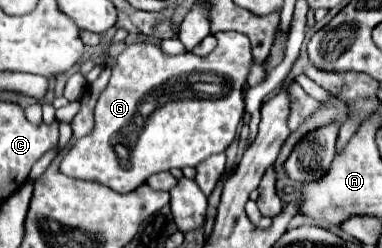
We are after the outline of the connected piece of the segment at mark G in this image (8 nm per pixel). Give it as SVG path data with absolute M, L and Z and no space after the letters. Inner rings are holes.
M235 31L217 33L217 47L209 55L200 57L184 52L173 57L161 53L161 47L151 43L129 45L113 67L107 89L101 93L95 107L95 129L91 135L79 139L63 157L61 171L71 177L99 181L117 193L131 193L157 171L169 171L173 167L195 167L203 159L215 153L223 153L235 139L237 125L245 113L243 87L247 85L249 69L253 63L251 43L245 35ZM115 145L127 147L127 159L121 159Z

